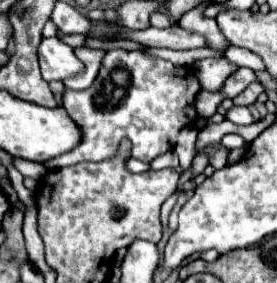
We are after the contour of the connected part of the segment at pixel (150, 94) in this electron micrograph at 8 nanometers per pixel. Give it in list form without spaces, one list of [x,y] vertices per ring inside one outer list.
[[[107,51],[91,87],[83,91],[65,89],[63,93],[63,107],[79,125],[83,141],[73,151],[51,159],[49,169],[69,167],[81,161],[107,161],[117,153],[121,139],[131,141],[131,157],[149,163],[175,147],[177,131],[181,127],[195,123],[195,95],[199,91],[201,85],[191,67],[175,67],[165,59],[149,57],[143,51]]]

